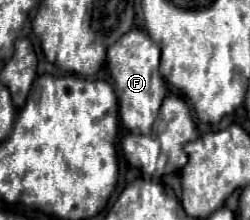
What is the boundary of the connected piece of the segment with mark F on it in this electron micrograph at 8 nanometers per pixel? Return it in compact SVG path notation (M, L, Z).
M133 28L123 34L107 50L107 68L115 82L115 94L119 98L121 125L135 134L151 134L153 120L161 108L167 93L166 84L159 73L161 50L147 36L145 30Z

